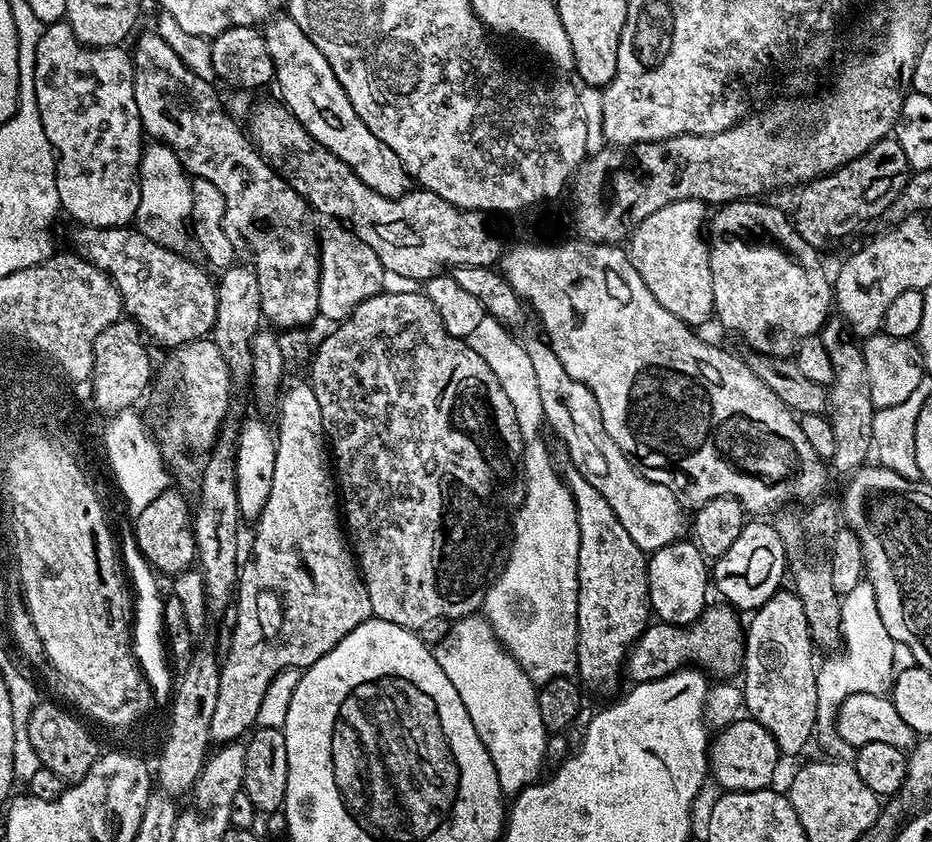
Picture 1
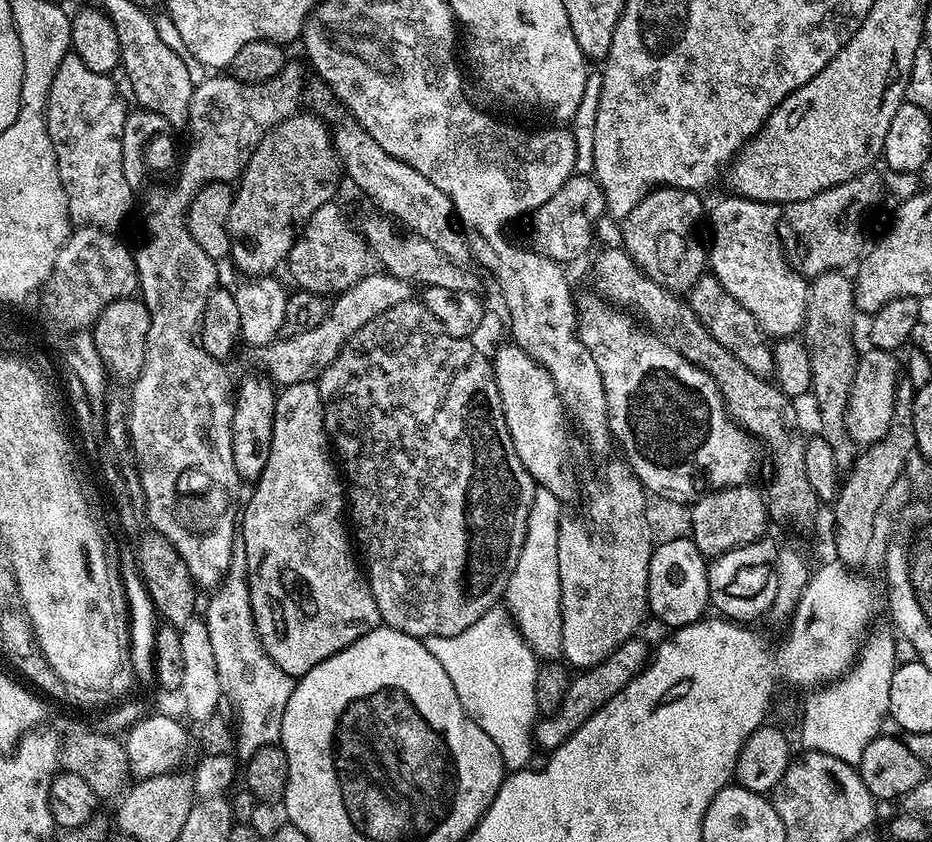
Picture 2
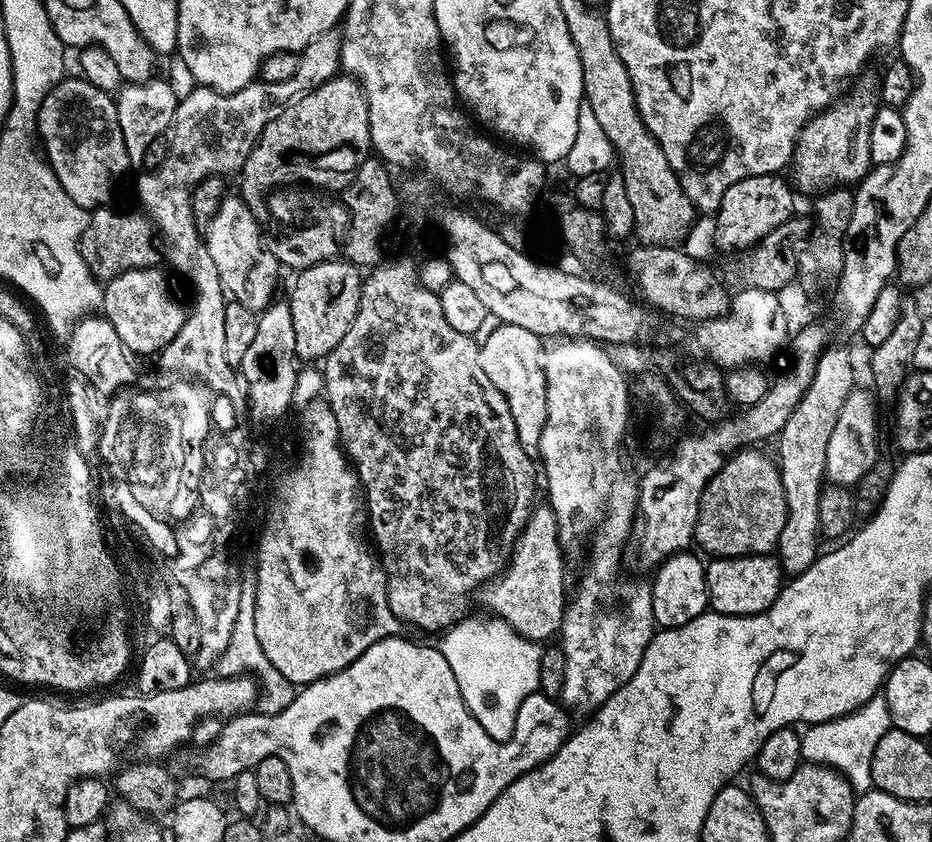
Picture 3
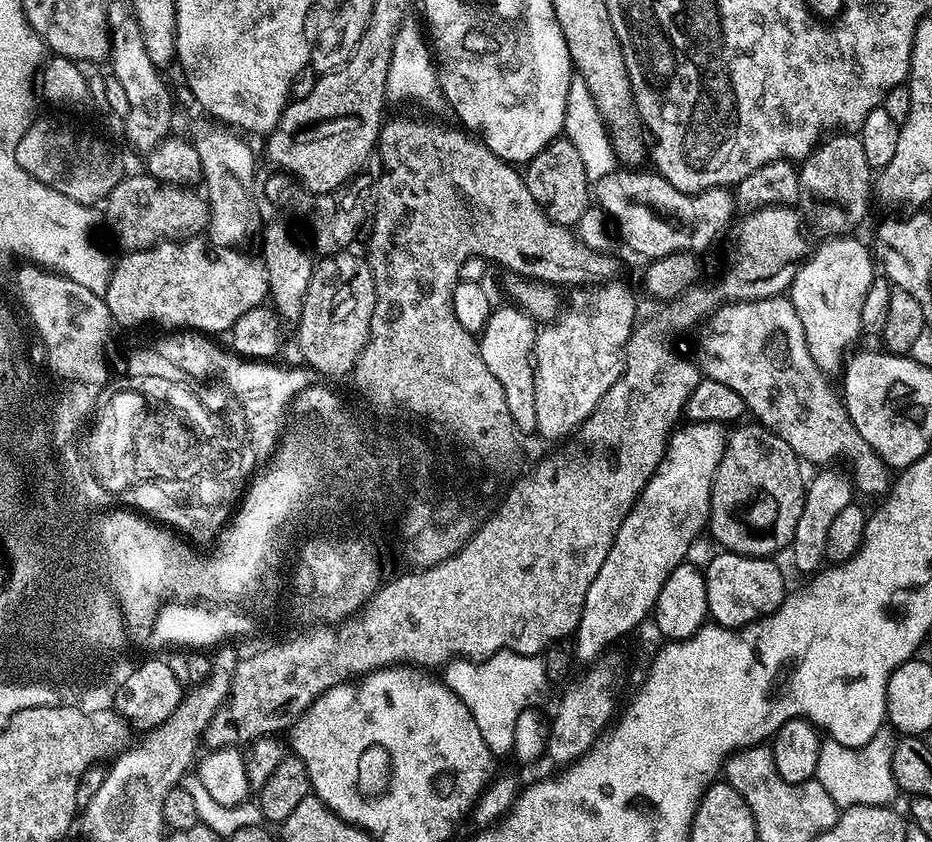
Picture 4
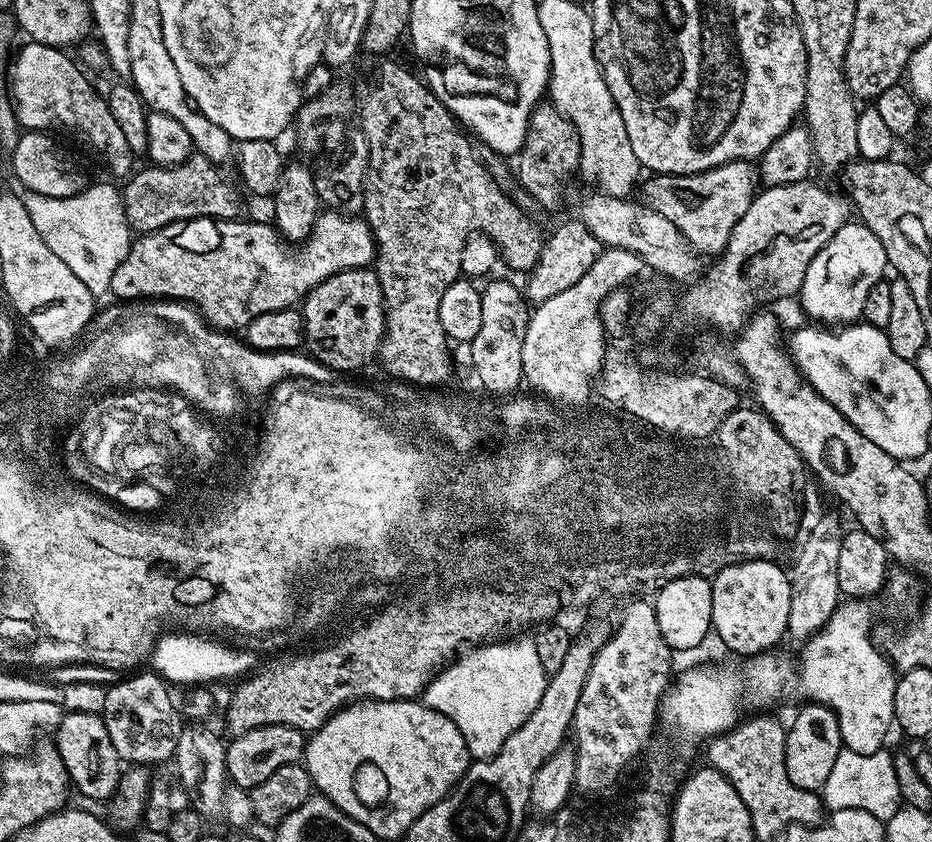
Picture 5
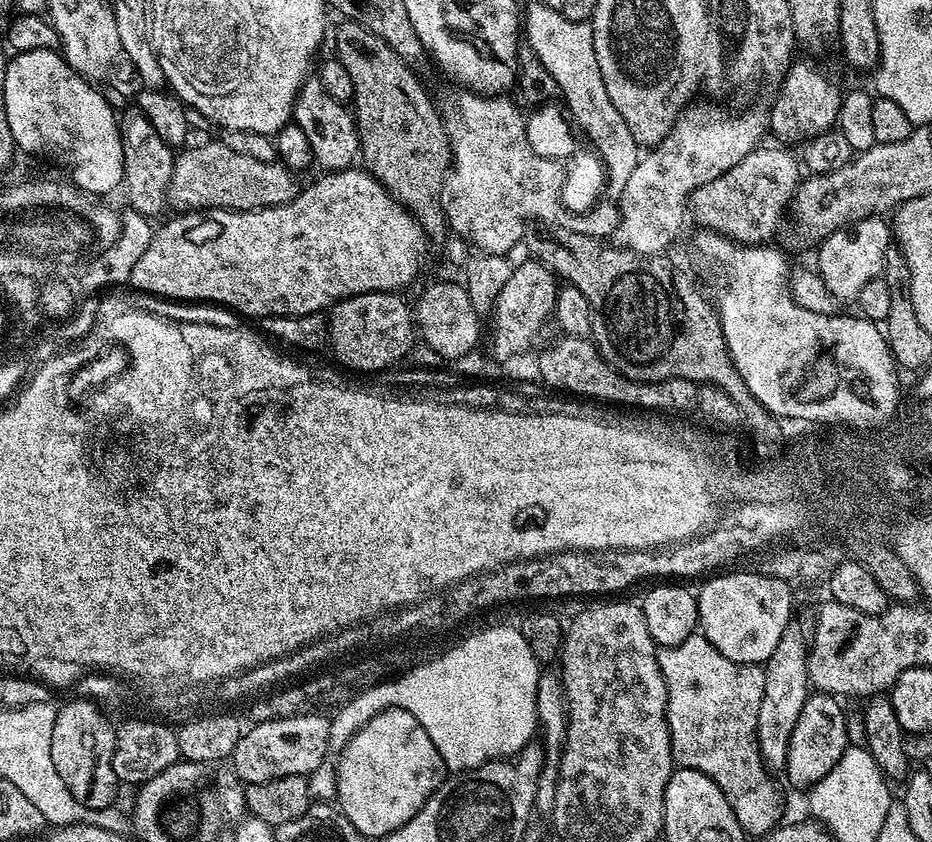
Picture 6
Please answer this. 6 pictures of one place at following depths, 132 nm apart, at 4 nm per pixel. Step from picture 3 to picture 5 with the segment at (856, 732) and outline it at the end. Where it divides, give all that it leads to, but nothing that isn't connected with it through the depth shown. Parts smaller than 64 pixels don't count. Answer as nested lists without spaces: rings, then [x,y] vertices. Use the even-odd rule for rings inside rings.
[[[841,750],[830,778],[826,778],[822,799],[828,810],[866,810],[874,818],[887,822],[902,806],[898,778],[894,774],[894,756],[888,750],[870,754],[858,754]]]

